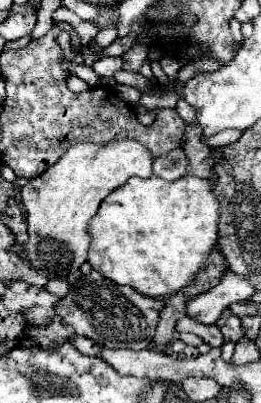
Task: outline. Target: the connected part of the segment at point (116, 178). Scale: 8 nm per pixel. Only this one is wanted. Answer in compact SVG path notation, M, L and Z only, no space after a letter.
M122 140L106 146L92 142L74 144L44 174L28 180L20 190L20 202L28 224L28 242L22 248L30 266L58 278L76 272L86 262L90 246L88 222L98 212L100 202L132 176L150 178L152 158L142 144Z

